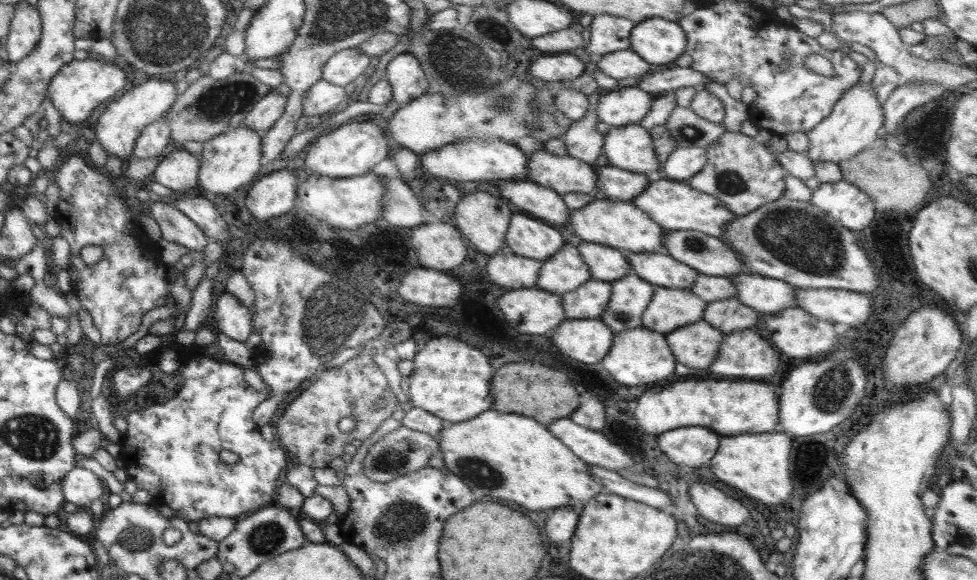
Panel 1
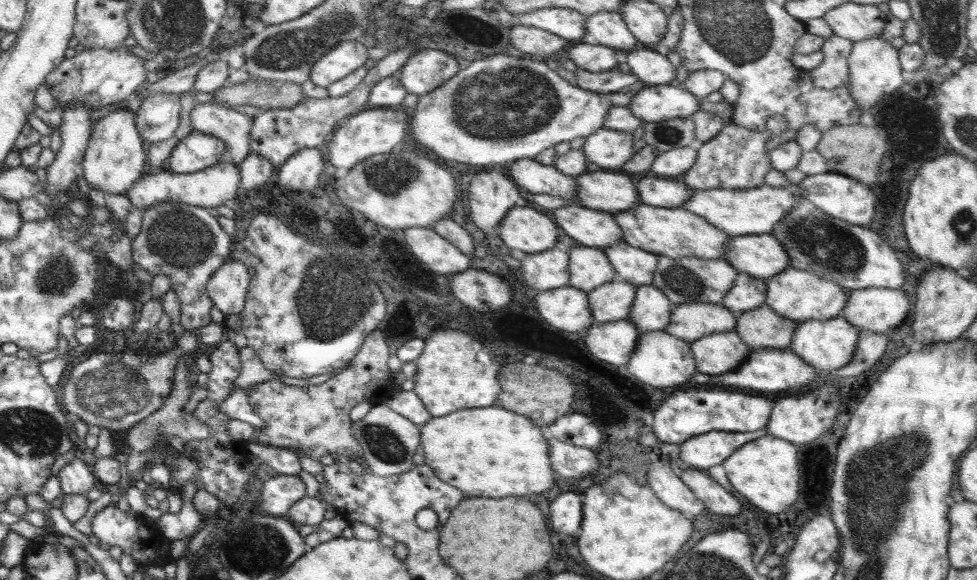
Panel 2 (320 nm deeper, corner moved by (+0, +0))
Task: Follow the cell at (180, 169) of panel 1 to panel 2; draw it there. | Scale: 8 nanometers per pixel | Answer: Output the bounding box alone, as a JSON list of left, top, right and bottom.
[168,130,226,174]

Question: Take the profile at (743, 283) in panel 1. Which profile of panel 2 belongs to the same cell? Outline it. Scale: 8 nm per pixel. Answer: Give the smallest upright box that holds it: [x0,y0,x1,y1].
[764,266,849,324]

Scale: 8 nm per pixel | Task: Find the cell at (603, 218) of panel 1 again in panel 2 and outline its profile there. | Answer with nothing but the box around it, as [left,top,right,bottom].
[614,202,730,259]

